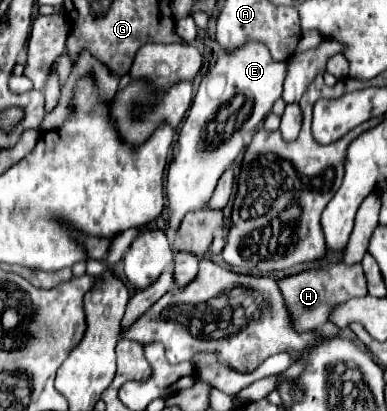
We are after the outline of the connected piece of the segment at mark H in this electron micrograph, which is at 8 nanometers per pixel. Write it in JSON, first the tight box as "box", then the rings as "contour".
{"box":[279,261,367,331],"contour":[[[341,261],[327,269],[311,269],[311,271],[297,273],[293,277],[285,277],[279,281],[279,289],[287,301],[287,307],[295,321],[295,327],[299,331],[319,329],[321,325],[325,325],[331,315],[331,305],[339,305],[353,297],[367,295],[367,283],[365,283],[361,263],[347,267]]]}

